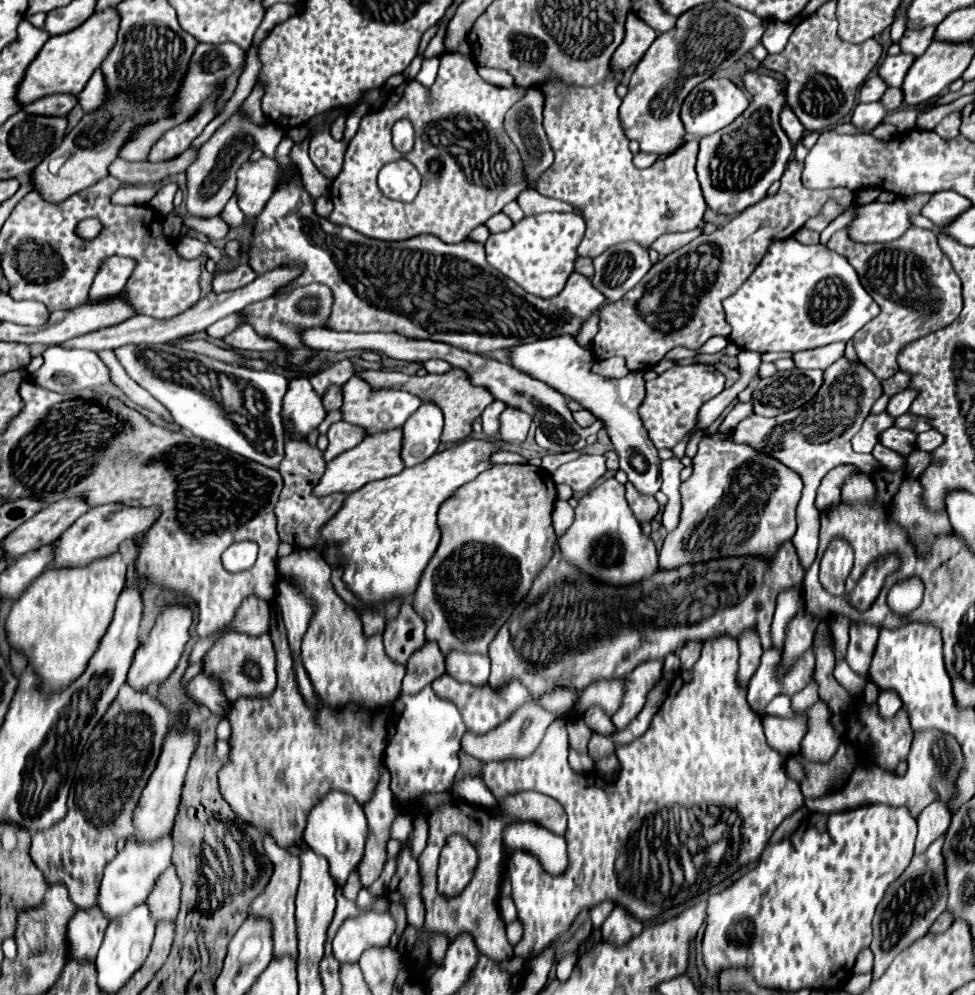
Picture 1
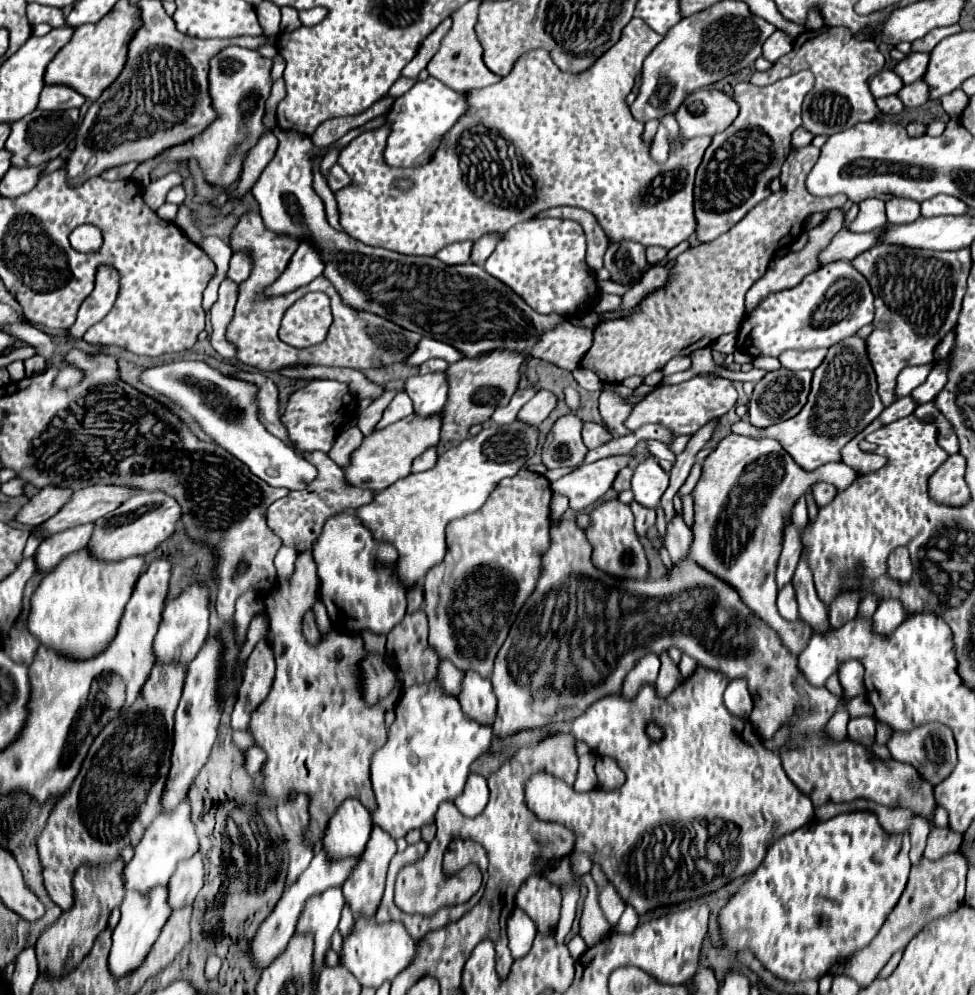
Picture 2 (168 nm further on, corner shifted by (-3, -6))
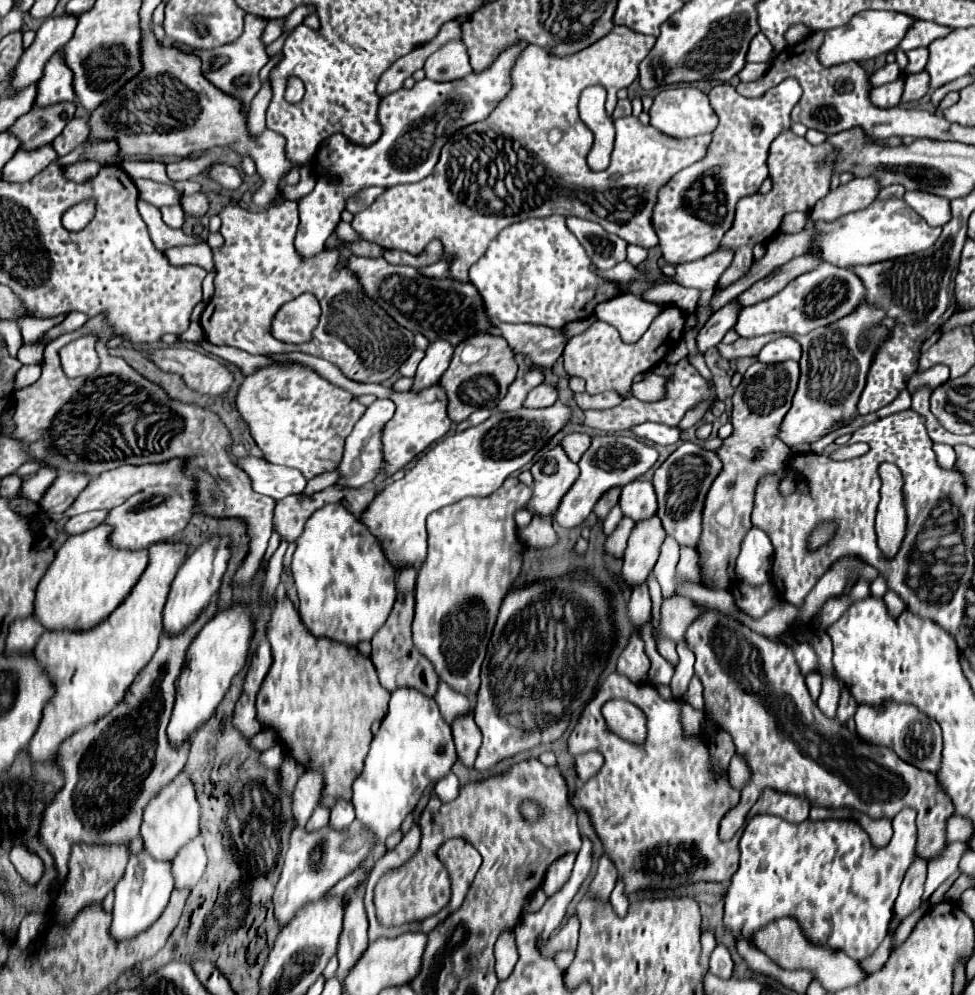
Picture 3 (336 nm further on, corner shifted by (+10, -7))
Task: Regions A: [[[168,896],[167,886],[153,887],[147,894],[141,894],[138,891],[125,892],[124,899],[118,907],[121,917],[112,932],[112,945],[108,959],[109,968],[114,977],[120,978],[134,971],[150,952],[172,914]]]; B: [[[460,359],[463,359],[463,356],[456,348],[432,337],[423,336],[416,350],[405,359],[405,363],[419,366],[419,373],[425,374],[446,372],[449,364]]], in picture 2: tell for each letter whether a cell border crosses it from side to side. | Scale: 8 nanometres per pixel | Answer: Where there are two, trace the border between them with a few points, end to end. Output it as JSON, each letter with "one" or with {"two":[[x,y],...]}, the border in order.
{"A":"one","B":{"two":[[448,364],[443,358],[432,357],[418,365]]}}

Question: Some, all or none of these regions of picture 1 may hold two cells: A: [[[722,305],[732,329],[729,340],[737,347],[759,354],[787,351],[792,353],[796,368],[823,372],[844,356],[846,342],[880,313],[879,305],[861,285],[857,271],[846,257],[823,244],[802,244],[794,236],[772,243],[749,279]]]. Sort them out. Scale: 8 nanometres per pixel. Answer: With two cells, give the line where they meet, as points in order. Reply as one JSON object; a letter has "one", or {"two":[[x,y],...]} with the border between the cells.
{"A":{"two":[[845,342],[839,340],[816,348],[798,350],[792,354]]}}

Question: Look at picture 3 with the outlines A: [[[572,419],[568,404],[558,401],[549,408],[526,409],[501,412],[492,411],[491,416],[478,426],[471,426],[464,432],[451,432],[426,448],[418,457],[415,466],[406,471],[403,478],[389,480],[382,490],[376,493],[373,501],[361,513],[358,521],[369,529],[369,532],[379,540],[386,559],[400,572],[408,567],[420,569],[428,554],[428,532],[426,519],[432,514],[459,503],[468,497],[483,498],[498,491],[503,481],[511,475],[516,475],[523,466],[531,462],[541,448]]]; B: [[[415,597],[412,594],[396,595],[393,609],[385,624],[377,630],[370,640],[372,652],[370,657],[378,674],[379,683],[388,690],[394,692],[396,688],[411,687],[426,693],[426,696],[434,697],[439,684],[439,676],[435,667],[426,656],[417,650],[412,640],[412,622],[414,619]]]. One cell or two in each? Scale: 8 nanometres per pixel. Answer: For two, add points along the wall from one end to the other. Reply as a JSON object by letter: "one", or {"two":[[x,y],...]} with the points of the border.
{"A":"one","B":"one"}

